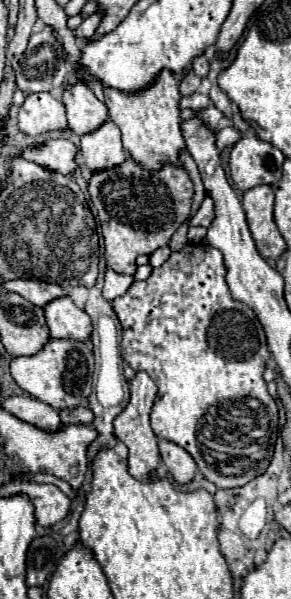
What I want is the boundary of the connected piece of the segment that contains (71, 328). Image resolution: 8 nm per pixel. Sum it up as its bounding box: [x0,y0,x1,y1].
[44,296,92,340]

